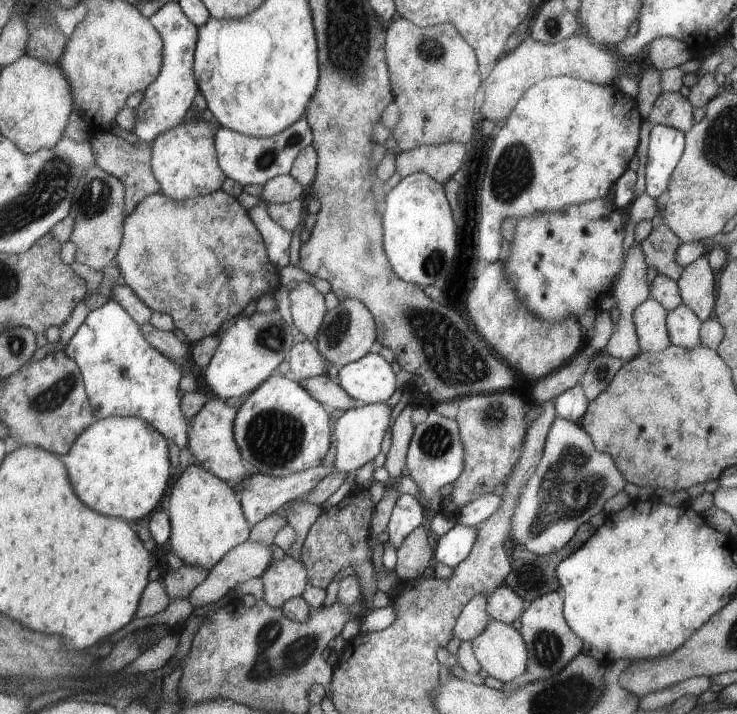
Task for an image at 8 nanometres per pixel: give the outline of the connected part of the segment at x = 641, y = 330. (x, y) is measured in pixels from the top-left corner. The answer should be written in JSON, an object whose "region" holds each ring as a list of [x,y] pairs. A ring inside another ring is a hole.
{"region":[[[654,297],[638,306],[633,319],[639,335],[642,351],[662,352],[671,345],[670,331],[667,329],[667,307]]]}

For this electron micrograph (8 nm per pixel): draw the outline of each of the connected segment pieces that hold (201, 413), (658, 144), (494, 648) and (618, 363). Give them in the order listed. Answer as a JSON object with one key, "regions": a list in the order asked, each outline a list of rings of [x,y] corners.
{"regions":[[[[220,397],[208,399],[206,404],[203,404],[191,418],[190,438],[187,442],[187,446],[198,464],[215,475],[219,475],[225,481],[232,481],[233,484],[241,483],[246,477],[256,474],[256,470],[244,462],[235,441],[233,426],[237,412],[236,406],[229,406],[226,400]]],[[[654,125],[649,139],[646,162],[646,192],[657,200],[664,197],[670,184],[671,174],[686,148],[684,131],[666,125]]],[[[492,619],[486,630],[471,641],[478,662],[490,676],[505,683],[525,674],[530,652],[521,632],[511,624]]],[[[601,351],[595,354],[587,368],[587,373],[580,380],[587,397],[594,400],[601,392],[604,392],[623,364],[622,359],[611,357],[606,352]]]]}

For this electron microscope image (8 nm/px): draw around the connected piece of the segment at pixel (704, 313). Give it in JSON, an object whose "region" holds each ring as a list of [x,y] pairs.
{"region":[[[699,256],[694,262],[683,268],[682,276],[677,280],[683,303],[691,307],[702,321],[713,316],[716,300],[716,280],[708,256]]]}

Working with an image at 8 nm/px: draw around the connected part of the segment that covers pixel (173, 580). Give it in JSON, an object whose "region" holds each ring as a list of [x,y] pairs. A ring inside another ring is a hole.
{"region":[[[183,564],[178,570],[171,570],[164,576],[166,592],[171,601],[176,598],[187,598],[198,584],[202,584],[208,571],[198,565]]]}

